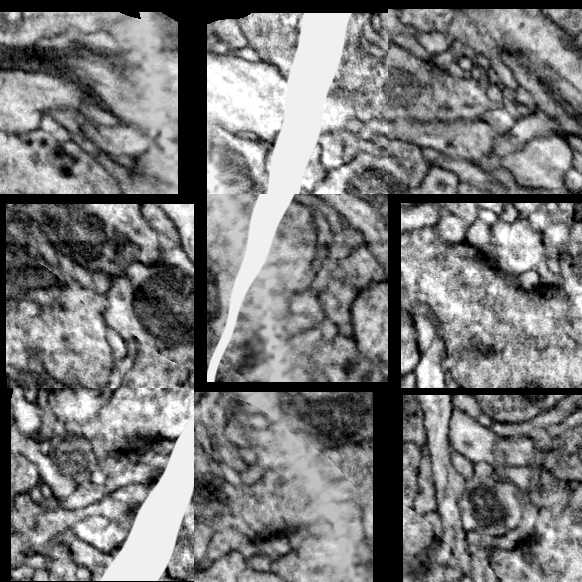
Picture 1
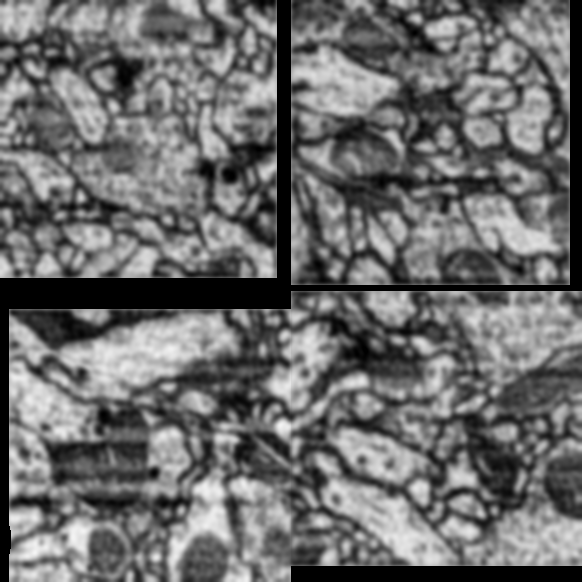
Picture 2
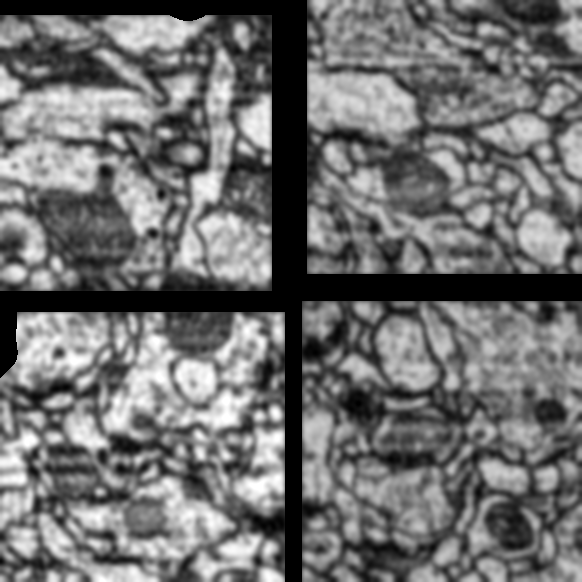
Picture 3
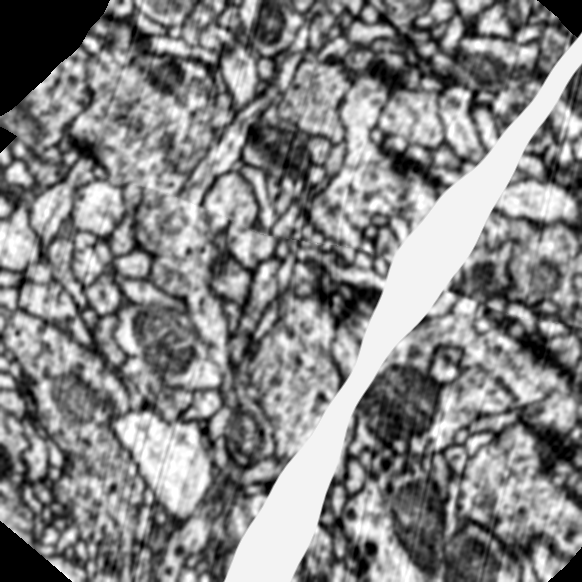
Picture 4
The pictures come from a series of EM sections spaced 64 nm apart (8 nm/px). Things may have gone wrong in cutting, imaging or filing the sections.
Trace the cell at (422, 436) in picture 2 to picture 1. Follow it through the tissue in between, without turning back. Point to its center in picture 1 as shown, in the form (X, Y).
(317, 569)

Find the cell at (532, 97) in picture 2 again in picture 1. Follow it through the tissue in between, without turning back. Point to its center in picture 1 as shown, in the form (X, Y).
(540, 166)

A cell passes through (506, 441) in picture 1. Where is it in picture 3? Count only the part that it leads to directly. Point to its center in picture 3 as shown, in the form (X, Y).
(548, 477)

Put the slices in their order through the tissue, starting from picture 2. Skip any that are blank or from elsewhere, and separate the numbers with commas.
2, 3, 4, 1

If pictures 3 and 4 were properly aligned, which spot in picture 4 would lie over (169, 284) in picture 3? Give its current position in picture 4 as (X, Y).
(395, 435)

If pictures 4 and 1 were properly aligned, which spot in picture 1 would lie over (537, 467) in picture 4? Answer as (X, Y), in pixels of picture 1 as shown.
(49, 372)

